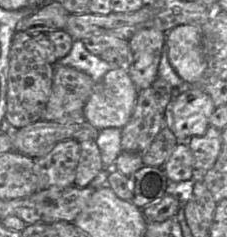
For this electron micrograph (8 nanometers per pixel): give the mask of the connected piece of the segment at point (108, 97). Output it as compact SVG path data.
M110 69L96 82L83 108L83 115L97 130L121 129L130 119L137 93L127 69Z

